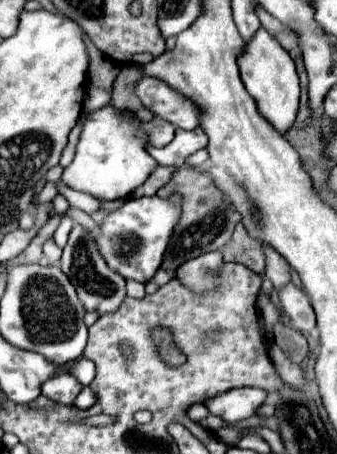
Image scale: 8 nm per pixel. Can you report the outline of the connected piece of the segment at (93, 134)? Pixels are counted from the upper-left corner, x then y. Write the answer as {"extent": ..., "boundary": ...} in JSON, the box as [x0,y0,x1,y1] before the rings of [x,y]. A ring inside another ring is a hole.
{"extent":[62,106,158,200],"boundary":[[[104,106],[86,118],[76,144],[76,156],[62,174],[62,180],[70,188],[92,194],[98,200],[116,200],[128,198],[140,184],[148,180],[158,162],[144,148],[148,136],[132,124],[128,114],[130,112],[120,112],[114,106]]]}

